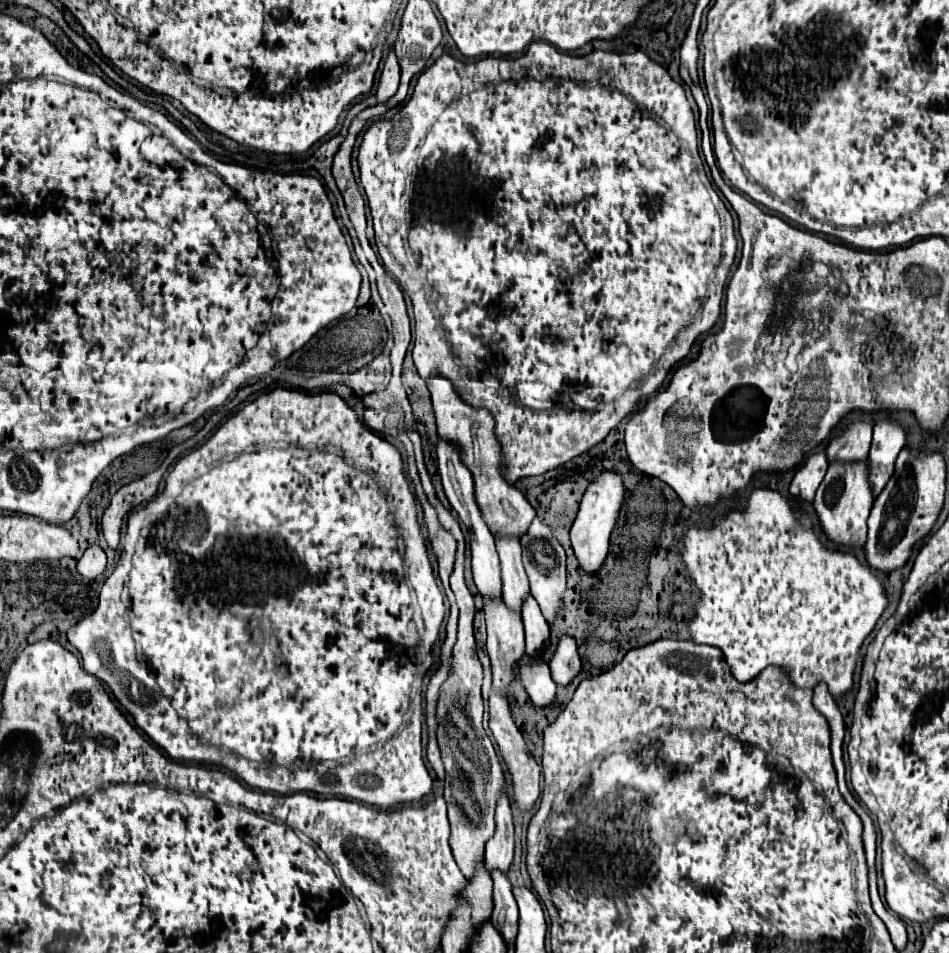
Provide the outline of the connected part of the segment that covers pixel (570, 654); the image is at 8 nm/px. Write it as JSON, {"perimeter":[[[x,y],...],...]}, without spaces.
{"perimeter":[[[561,637],[559,641],[559,647],[549,663],[551,667],[551,675],[553,675],[553,681],[557,685],[569,685],[579,673],[581,673],[581,657],[577,653],[577,645],[575,645],[575,639],[571,637]]]}

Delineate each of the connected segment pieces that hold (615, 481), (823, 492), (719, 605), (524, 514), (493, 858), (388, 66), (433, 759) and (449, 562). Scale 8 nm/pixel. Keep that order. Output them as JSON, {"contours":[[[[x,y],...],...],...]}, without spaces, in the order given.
{"contours":[[[[603,471],[595,481],[589,483],[581,499],[579,513],[571,525],[571,545],[579,565],[589,575],[595,575],[605,563],[605,557],[609,551],[609,537],[611,537],[611,531],[615,529],[623,501],[625,501],[625,487],[617,471]]],[[[867,461],[831,463],[813,501],[821,531],[827,535],[829,541],[837,545],[847,545],[847,547],[865,545],[867,517],[869,517],[871,505],[873,505],[873,495],[867,483]]],[[[735,513],[717,519],[711,529],[691,527],[687,531],[681,557],[701,593],[697,613],[689,625],[691,637],[695,643],[719,647],[737,681],[751,681],[765,667],[777,665],[789,671],[789,677],[797,687],[815,687],[817,681],[823,681],[829,685],[831,695],[839,697],[853,687],[859,647],[875,629],[877,619],[887,607],[883,583],[851,553],[827,551],[817,537],[815,541],[803,541],[805,533],[799,535],[801,529],[791,531],[791,525],[787,541],[785,537],[781,541],[779,535],[775,535],[773,541],[767,541],[767,535],[773,535],[773,527],[777,527],[777,523],[765,525],[761,521],[743,521],[741,513]]],[[[433,377],[429,381],[429,391],[433,399],[433,409],[437,417],[437,429],[441,439],[451,439],[459,451],[463,451],[463,463],[467,463],[467,469],[471,469],[473,483],[475,483],[475,499],[479,503],[479,511],[487,523],[487,527],[495,531],[507,531],[507,535],[523,537],[527,533],[527,527],[535,519],[535,509],[529,505],[529,501],[523,497],[515,485],[509,485],[499,467],[501,467],[501,447],[495,439],[493,427],[495,421],[487,409],[475,409],[467,405],[453,385],[443,377]]],[[[503,791],[497,803],[495,823],[497,823],[497,831],[493,839],[485,845],[485,867],[489,875],[493,871],[501,871],[503,875],[507,875],[513,859],[513,817],[511,817],[511,803],[507,791]]],[[[391,49],[389,55],[387,55],[387,61],[385,61],[385,67],[383,67],[383,73],[381,73],[381,81],[379,81],[379,91],[375,95],[369,95],[367,99],[359,101],[357,105],[353,105],[349,109],[349,119],[353,115],[357,115],[359,111],[363,111],[365,107],[371,107],[371,105],[377,105],[377,103],[383,103],[387,101],[391,95],[395,95],[399,87],[399,63],[397,63],[397,57],[395,57],[395,51]]],[[[435,735],[429,739],[429,745],[427,745],[427,759],[429,759],[431,767],[435,769],[437,777],[439,777],[439,779],[445,779],[445,769],[443,769],[443,761],[441,761],[441,753],[439,753],[439,745],[437,745]]],[[[427,523],[429,529],[429,539],[431,539],[431,547],[433,553],[437,555],[437,563],[439,563],[439,577],[443,581],[443,587],[451,597],[451,589],[449,589],[449,575],[453,571],[455,565],[455,551],[457,551],[457,541],[453,539],[453,535],[449,531],[445,531],[439,523]]]]}

